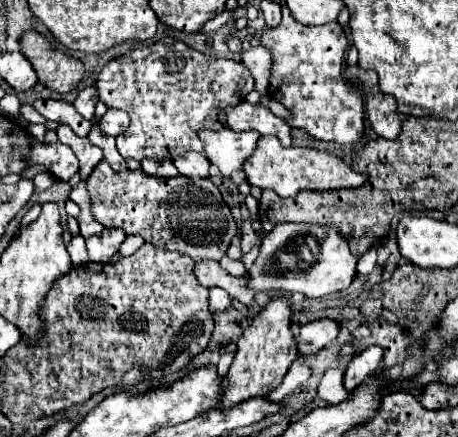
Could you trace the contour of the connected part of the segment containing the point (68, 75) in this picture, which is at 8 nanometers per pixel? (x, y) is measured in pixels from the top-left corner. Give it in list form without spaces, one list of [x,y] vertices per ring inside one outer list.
[[[37,31],[21,35],[21,51],[31,61],[39,83],[61,95],[73,91],[85,75],[85,67],[79,59],[67,57]]]

